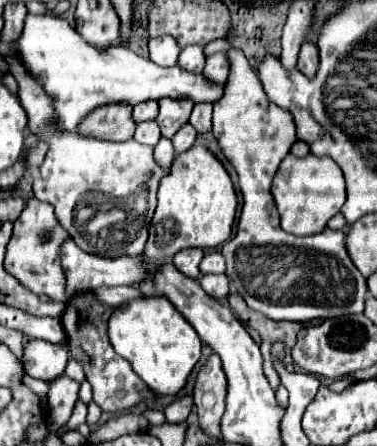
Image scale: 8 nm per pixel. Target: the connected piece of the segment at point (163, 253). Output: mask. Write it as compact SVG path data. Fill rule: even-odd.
M195 145L193 149L173 159L169 175L161 179L157 201L157 211L145 247L147 259L171 259L183 247L213 249L231 237L237 211L237 195L223 163L205 145Z

